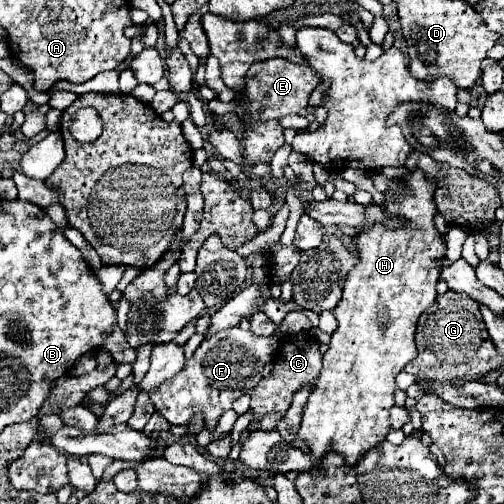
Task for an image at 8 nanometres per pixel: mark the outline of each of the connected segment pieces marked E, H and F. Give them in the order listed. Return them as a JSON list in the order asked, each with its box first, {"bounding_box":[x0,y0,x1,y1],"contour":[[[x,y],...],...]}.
[{"bounding_box":[234,57,320,165],"contour":[[[282,57],[258,61],[250,67],[244,79],[244,89],[238,91],[238,99],[234,99],[234,103],[244,109],[244,117],[248,119],[246,125],[236,115],[238,125],[242,129],[242,153],[248,165],[268,163],[276,153],[276,149],[284,145],[284,129],[280,127],[280,119],[290,113],[298,113],[308,105],[308,97],[316,89],[318,79],[320,79],[318,73],[312,71],[308,65],[290,63]]]},{"bounding_box":[298,169,446,467],"contour":[[[420,169],[404,177],[404,183],[404,193],[386,191],[384,207],[390,215],[406,217],[408,225],[402,229],[386,229],[382,225],[374,225],[372,229],[362,229],[362,233],[354,239],[360,263],[348,273],[342,299],[334,309],[338,329],[332,333],[330,349],[322,357],[322,371],[316,381],[316,387],[308,397],[302,415],[302,425],[298,431],[298,439],[302,439],[310,449],[314,467],[318,467],[328,453],[342,455],[346,467],[354,467],[366,451],[378,447],[378,443],[386,439],[390,431],[388,415],[394,407],[396,375],[404,369],[406,363],[416,357],[416,323],[436,299],[436,283],[440,279],[440,269],[434,261],[446,255],[446,247],[442,235],[434,227],[434,215],[438,213],[432,197],[434,185],[426,181]]]},{"bounding_box":[150,327,278,429],"contour":[[[240,327],[224,329],[212,337],[206,337],[186,361],[182,371],[150,393],[150,401],[170,425],[186,425],[192,415],[204,413],[206,427],[214,429],[220,415],[228,411],[238,397],[246,395],[260,383],[262,369],[274,359],[276,351],[278,341],[274,337],[258,337],[252,331],[244,331]]]}]

